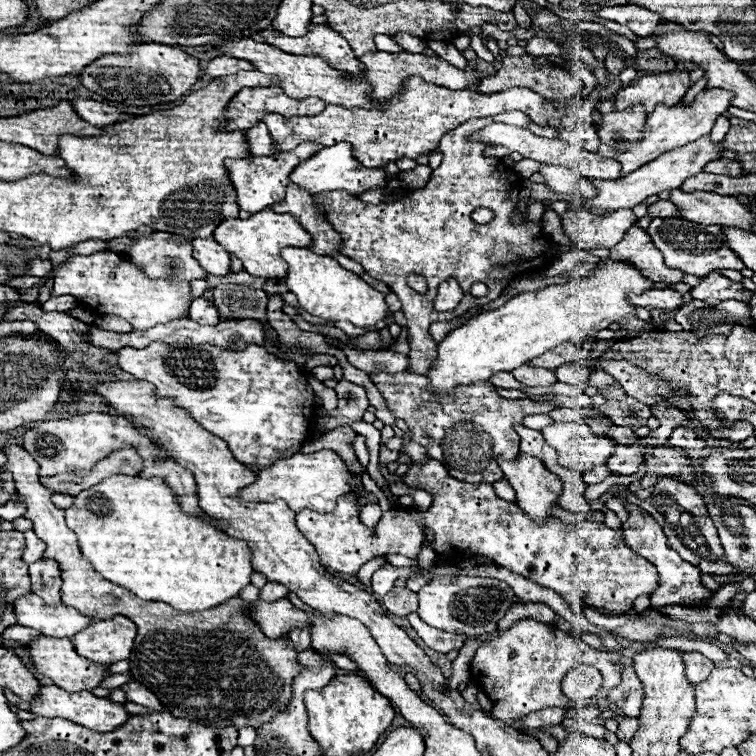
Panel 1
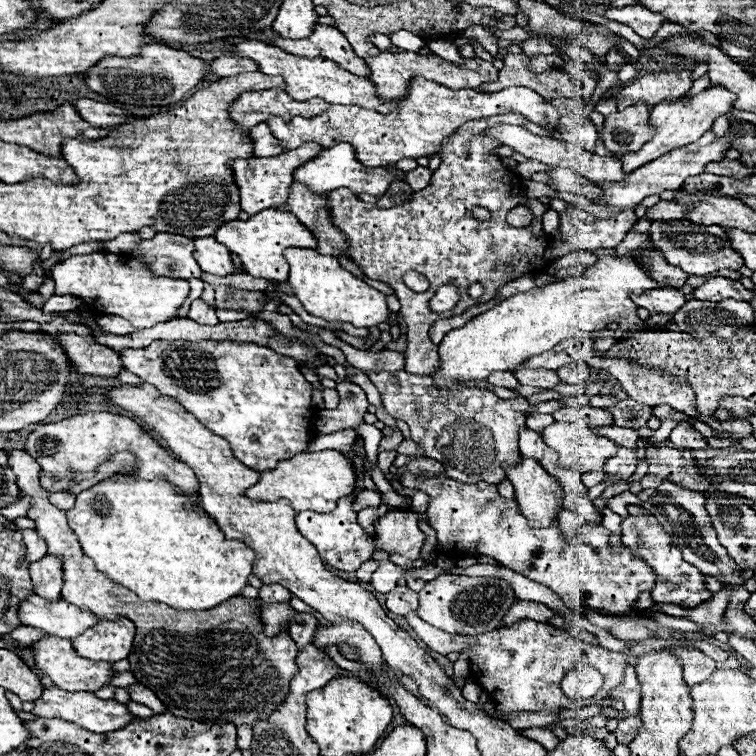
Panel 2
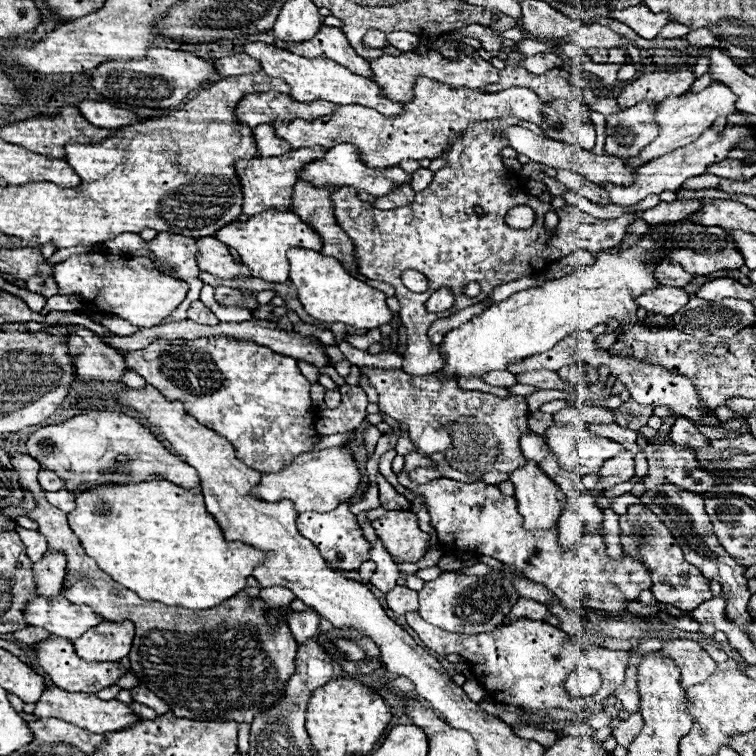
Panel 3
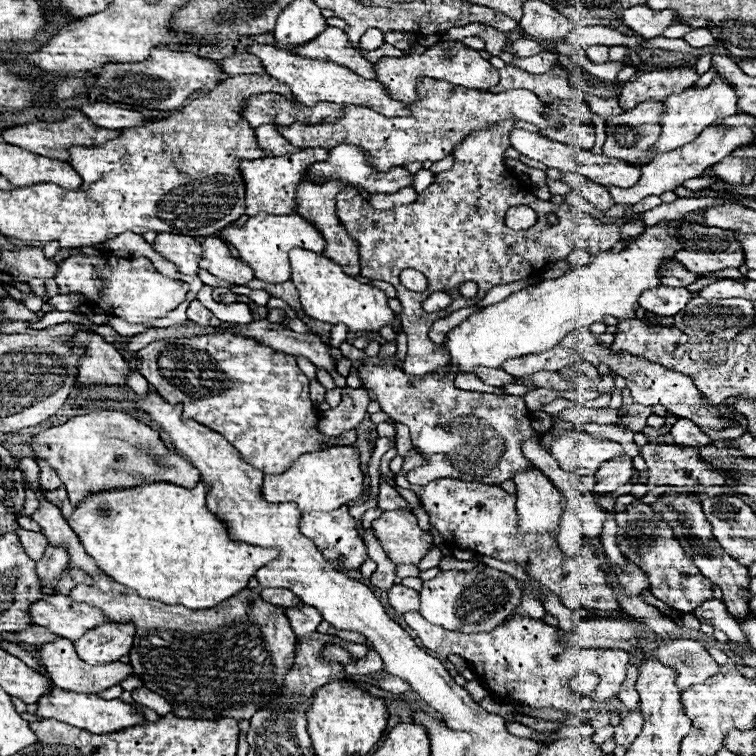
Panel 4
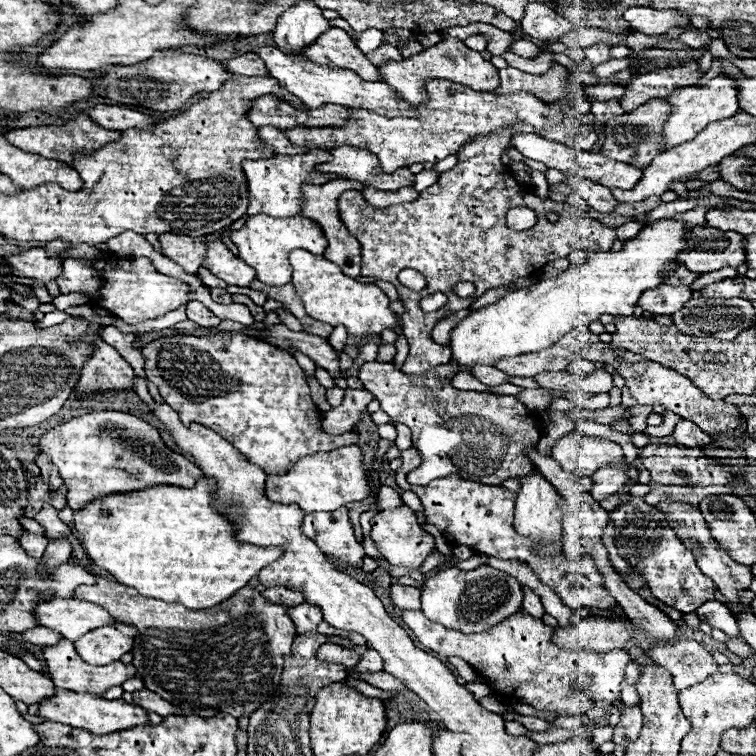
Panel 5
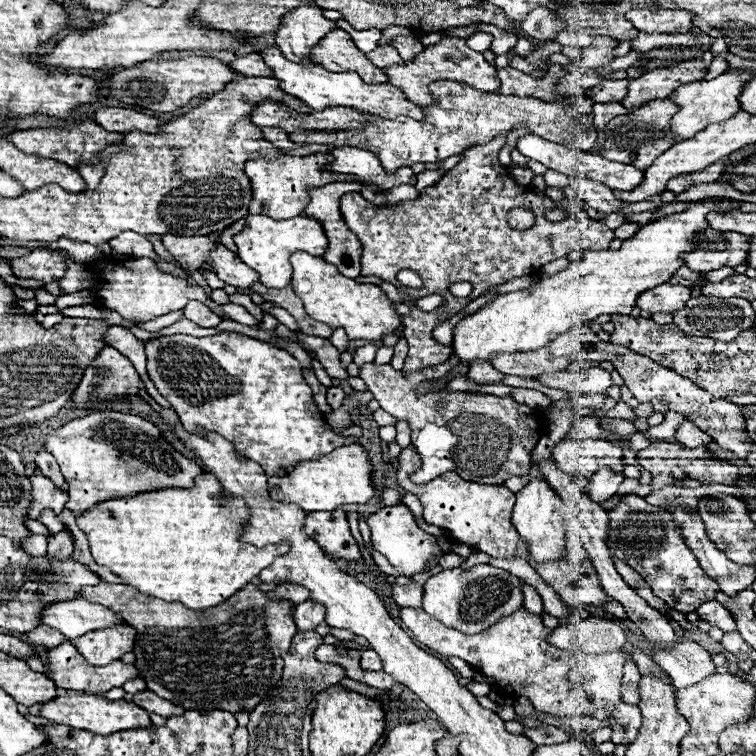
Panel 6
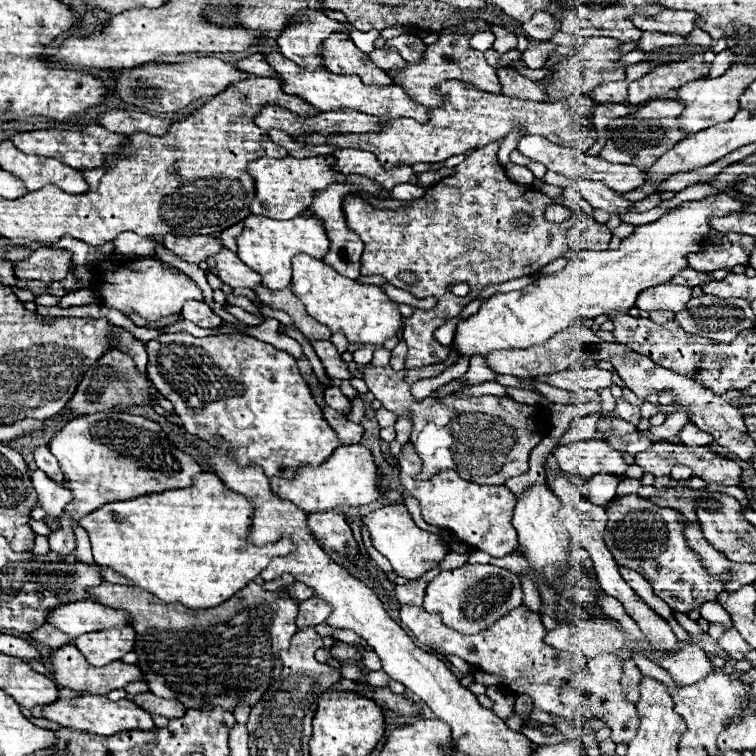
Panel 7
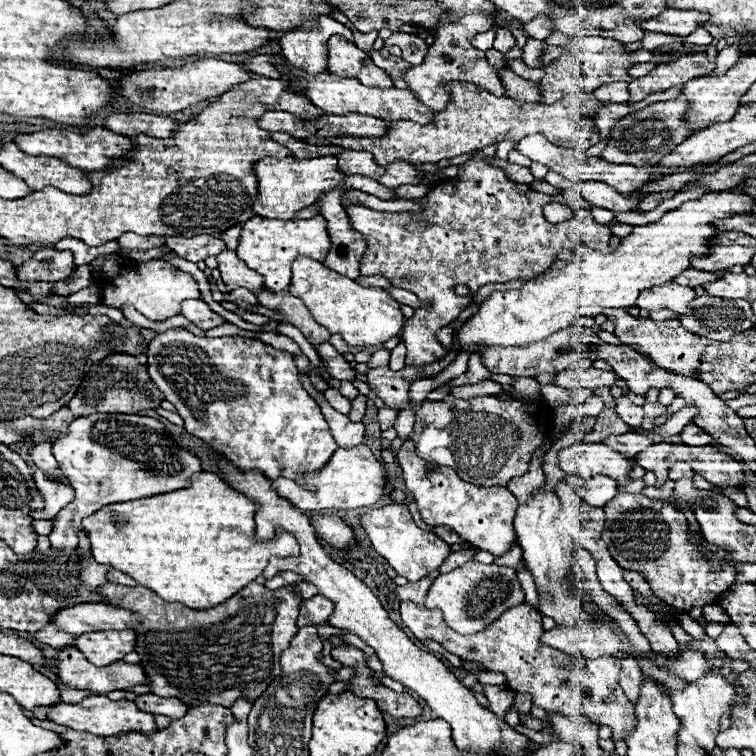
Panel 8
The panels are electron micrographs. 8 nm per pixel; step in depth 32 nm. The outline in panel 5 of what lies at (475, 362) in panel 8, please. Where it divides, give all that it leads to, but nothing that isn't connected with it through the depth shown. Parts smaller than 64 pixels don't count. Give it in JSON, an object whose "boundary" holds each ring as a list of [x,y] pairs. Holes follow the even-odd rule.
{"boundary":[[[480,366],[480,368],[474,368],[472,374],[486,386],[500,386],[500,384],[507,383],[510,380],[510,376],[498,368],[486,368],[486,366]]]}

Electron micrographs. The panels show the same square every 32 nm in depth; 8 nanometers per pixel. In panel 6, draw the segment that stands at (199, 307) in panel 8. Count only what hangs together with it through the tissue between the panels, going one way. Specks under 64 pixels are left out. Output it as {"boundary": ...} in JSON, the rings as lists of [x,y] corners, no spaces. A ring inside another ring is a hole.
{"boundary":[[[190,300],[190,302],[184,306],[184,314],[186,314],[188,320],[196,322],[196,324],[202,326],[202,328],[216,328],[216,326],[222,322],[220,316],[216,316],[214,312],[210,312],[210,308],[204,306],[204,304],[198,302],[198,300]]]}

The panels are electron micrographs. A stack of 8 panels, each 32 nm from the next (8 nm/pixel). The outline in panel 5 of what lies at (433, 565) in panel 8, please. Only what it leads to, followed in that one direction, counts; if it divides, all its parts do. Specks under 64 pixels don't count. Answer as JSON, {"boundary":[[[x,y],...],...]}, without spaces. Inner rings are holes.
{"boundary":[[[406,506],[392,508],[392,510],[382,510],[382,512],[378,512],[378,516],[374,516],[370,520],[370,524],[372,524],[372,538],[376,540],[380,552],[388,558],[388,562],[392,566],[420,568],[424,558],[436,548],[432,534],[424,532],[418,526],[418,522],[414,518],[414,512],[410,508],[406,508]]]}

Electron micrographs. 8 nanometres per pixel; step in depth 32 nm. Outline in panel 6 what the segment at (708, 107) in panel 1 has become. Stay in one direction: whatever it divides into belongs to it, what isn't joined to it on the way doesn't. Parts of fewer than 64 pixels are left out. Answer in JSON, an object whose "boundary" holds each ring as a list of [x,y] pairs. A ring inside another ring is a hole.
{"boundary":[[[738,68],[734,72],[724,72],[718,78],[700,80],[696,84],[688,84],[684,88],[678,88],[670,96],[670,100],[678,106],[678,112],[672,116],[672,120],[670,120],[668,128],[666,128],[666,132],[674,134],[672,144],[690,140],[696,132],[704,130],[708,124],[714,124],[714,122],[720,122],[720,120],[728,120],[730,116],[734,116],[740,110],[740,104],[736,102],[738,96],[740,96],[740,88],[742,88],[744,80],[750,80],[750,78],[754,78],[754,74],[748,74],[748,72]]]}

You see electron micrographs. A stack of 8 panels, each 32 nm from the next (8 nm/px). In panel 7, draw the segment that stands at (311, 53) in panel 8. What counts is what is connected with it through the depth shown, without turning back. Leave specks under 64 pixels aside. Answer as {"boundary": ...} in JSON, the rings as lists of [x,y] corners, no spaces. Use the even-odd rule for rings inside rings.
{"boundary":[[[304,10],[298,12],[288,26],[284,26],[282,34],[276,38],[280,53],[299,66],[314,71],[322,66],[318,58],[320,44],[332,34],[342,32],[350,35],[349,31],[336,20],[330,20],[322,14],[322,10]]]}

